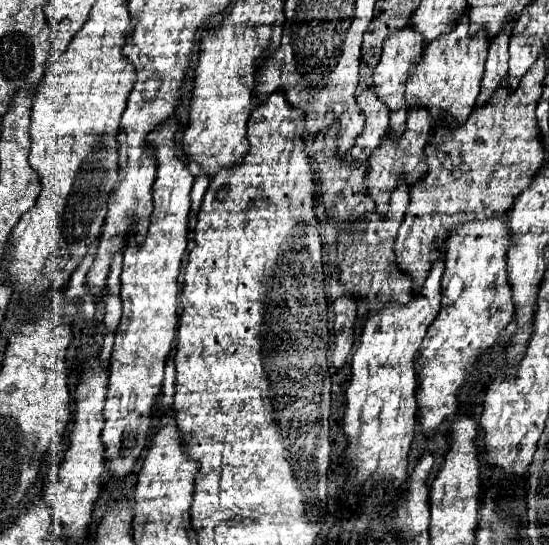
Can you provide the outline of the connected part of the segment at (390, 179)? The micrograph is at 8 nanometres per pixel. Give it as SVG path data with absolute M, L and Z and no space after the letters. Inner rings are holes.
M409 107L407 109L407 123L403 135L395 137L393 131L387 131L383 137L383 143L375 149L375 155L369 159L369 171L367 171L367 191L373 197L377 211L385 215L389 195L397 187L397 179L405 179L409 185L415 183L415 179L421 179L421 175L427 171L427 165L423 163L423 149L431 139L431 113L423 107Z

